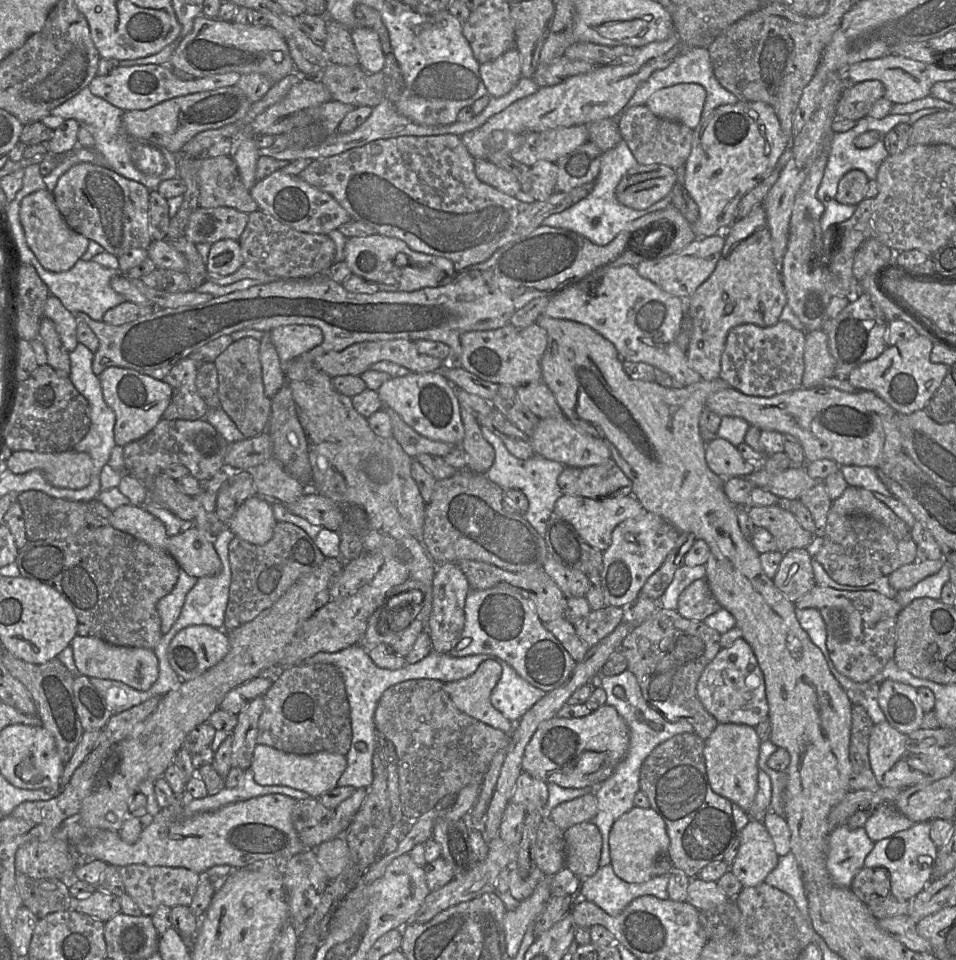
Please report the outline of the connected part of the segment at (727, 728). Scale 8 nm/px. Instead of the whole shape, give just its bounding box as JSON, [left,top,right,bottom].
[704,724,770,822]

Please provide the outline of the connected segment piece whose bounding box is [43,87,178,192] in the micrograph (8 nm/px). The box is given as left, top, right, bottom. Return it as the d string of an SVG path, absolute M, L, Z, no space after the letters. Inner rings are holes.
M87 87L51 111L53 116L65 120L75 119L86 127L95 139L95 147L87 149L77 146L66 152L60 164L50 174L43 176L47 190L52 192L65 172L83 162L104 165L127 179L143 184L149 190L156 189L162 181L178 176L176 155L159 144L129 135L122 125L123 113L124 110L94 95Z

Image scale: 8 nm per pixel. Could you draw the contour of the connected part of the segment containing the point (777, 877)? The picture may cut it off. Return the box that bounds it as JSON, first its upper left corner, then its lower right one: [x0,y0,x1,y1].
[764,853,810,921]

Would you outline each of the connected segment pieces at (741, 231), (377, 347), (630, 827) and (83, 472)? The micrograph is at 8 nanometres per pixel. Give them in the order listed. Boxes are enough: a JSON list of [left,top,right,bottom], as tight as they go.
[[686,204,787,381],[314,339,444,378],[609,807,670,883],[7,449,93,490]]

